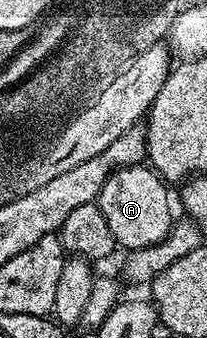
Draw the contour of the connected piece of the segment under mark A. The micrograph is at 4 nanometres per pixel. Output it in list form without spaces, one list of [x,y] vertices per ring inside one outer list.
[[[146,164],[124,165],[122,169],[109,174],[101,187],[97,204],[101,215],[105,215],[105,223],[109,223],[109,231],[113,231],[113,239],[120,250],[153,247],[153,243],[161,243],[165,235],[169,235],[173,224],[171,217],[171,201],[167,198],[168,186],[154,169]]]

